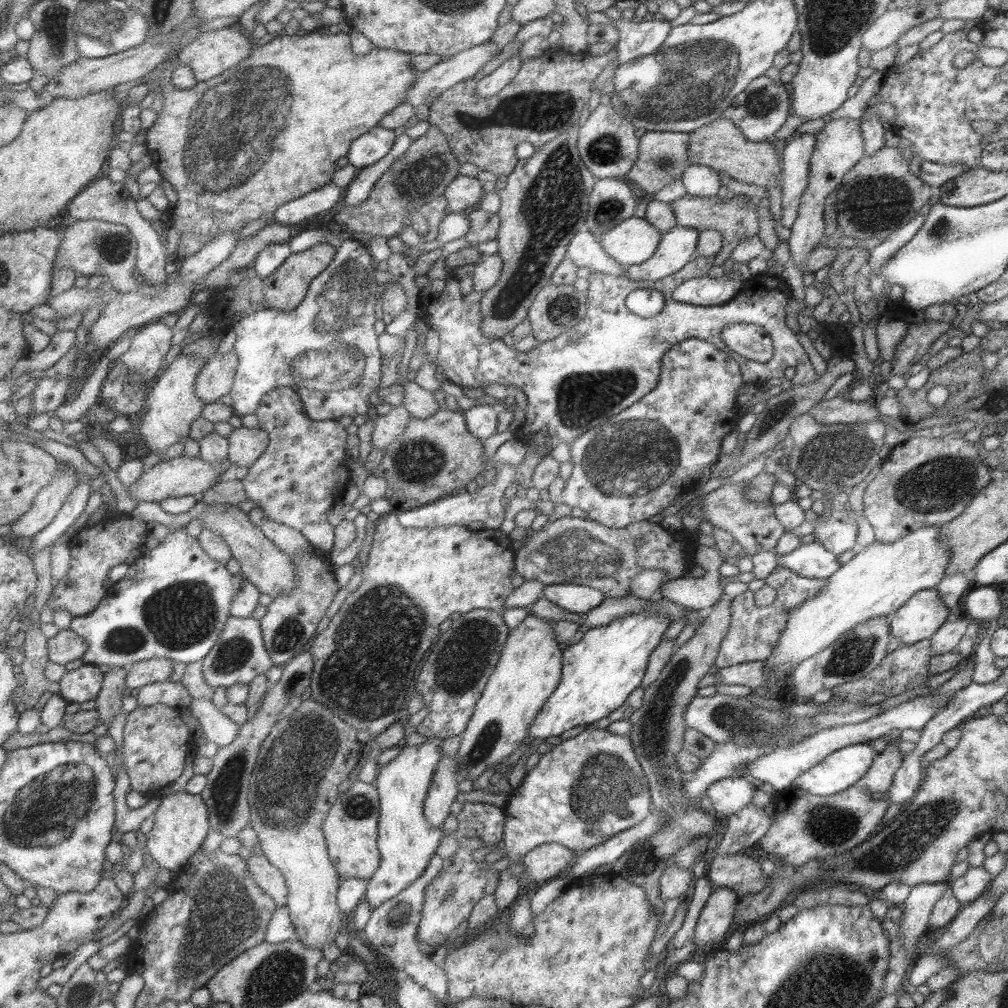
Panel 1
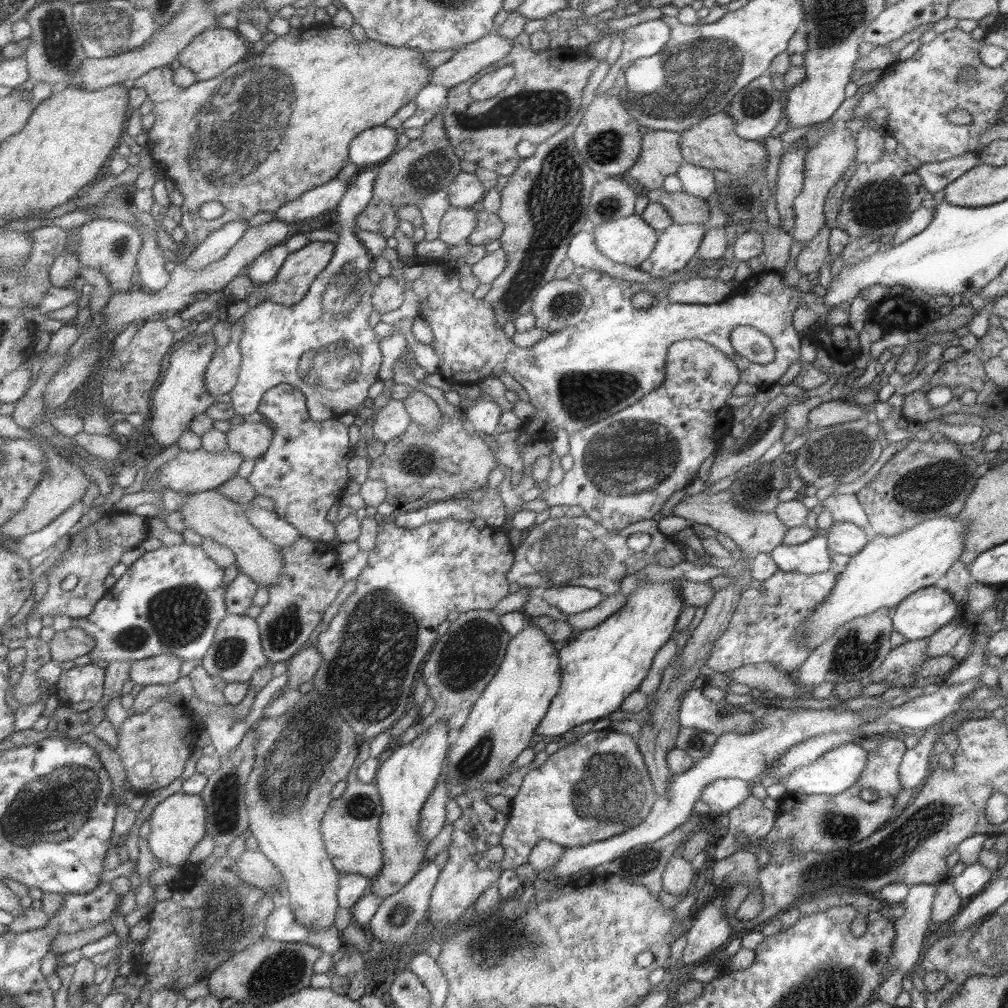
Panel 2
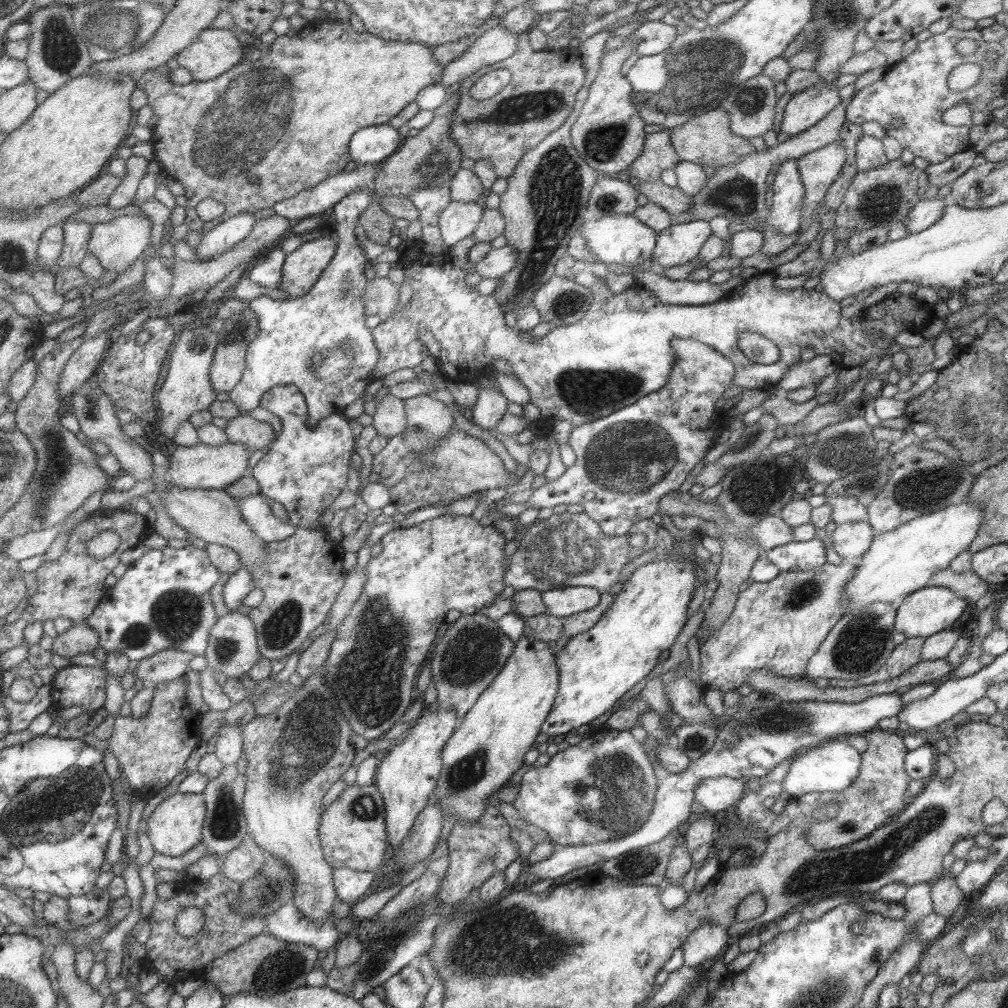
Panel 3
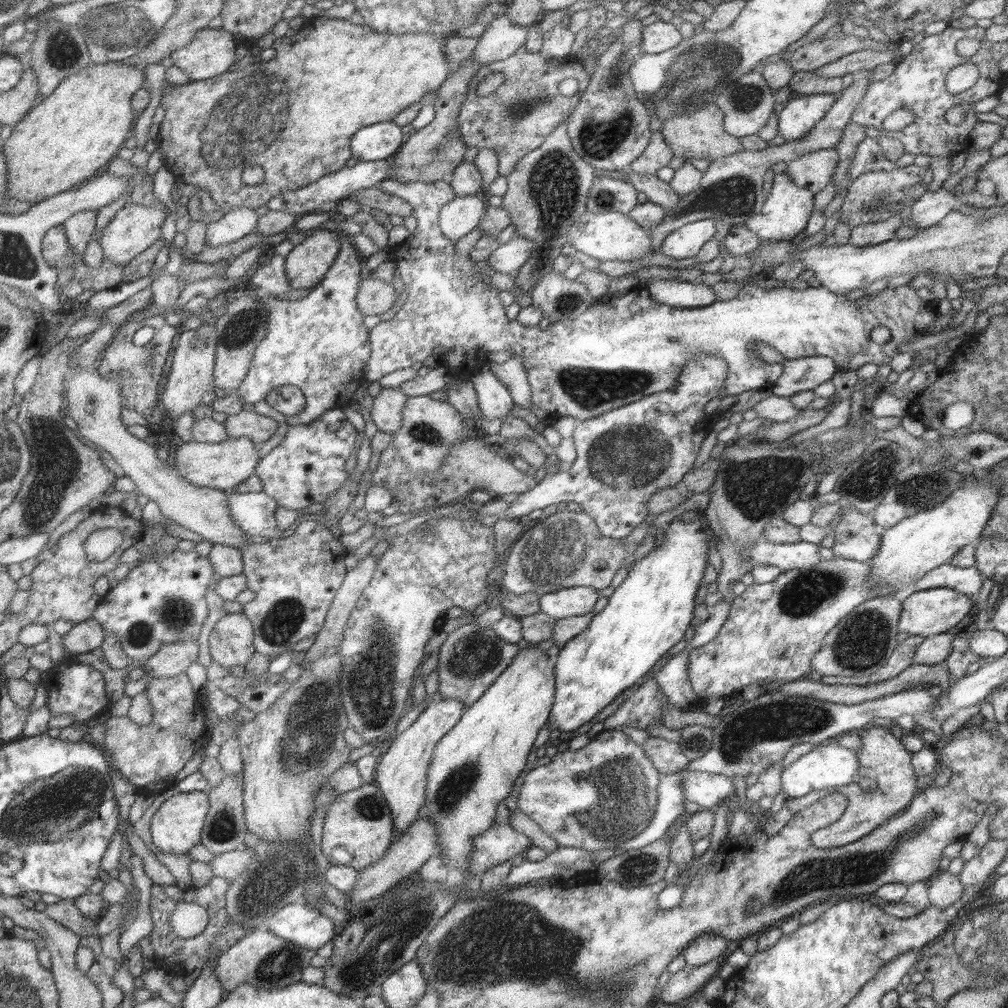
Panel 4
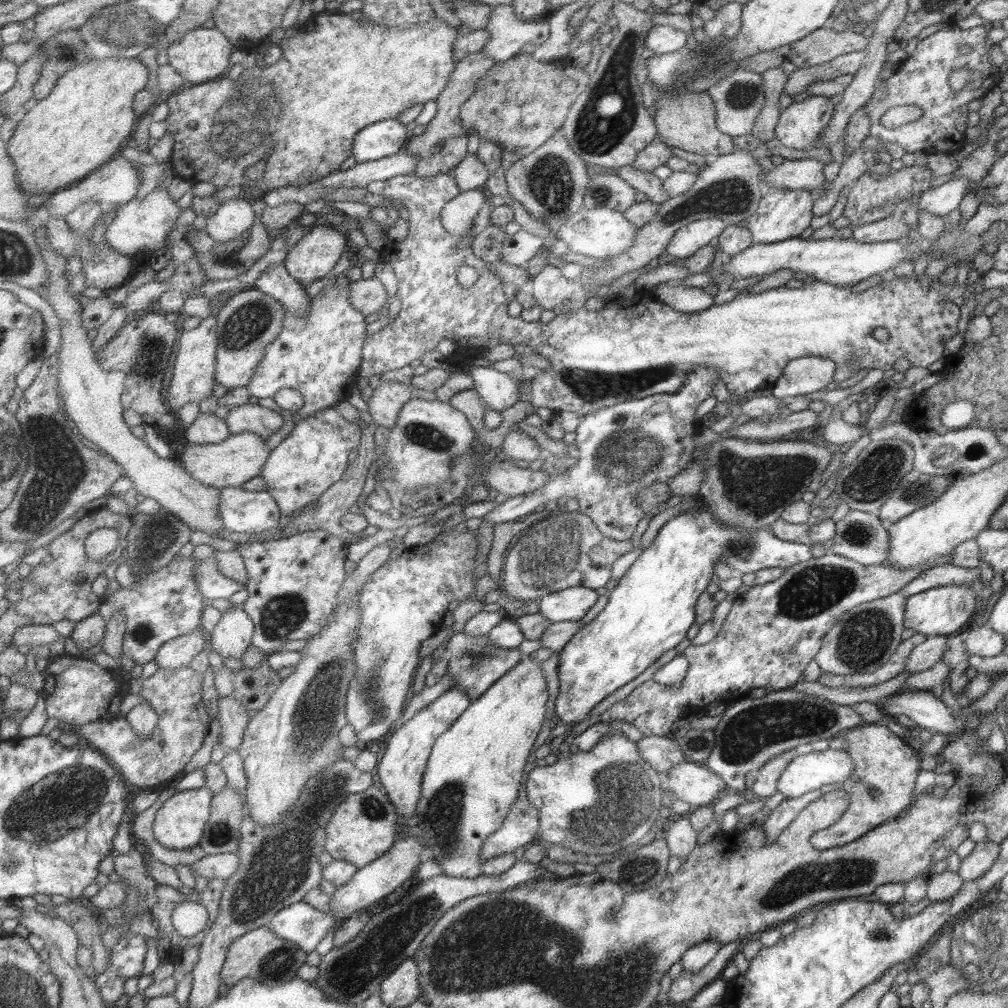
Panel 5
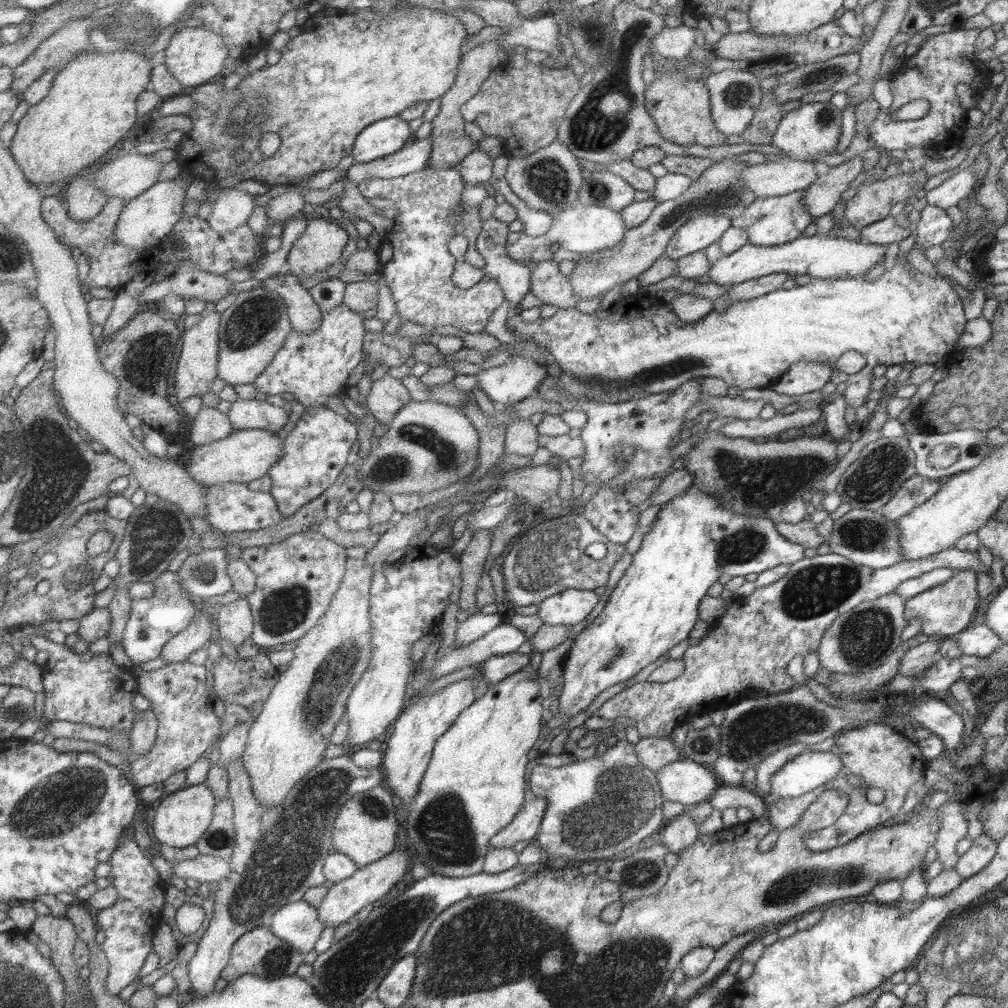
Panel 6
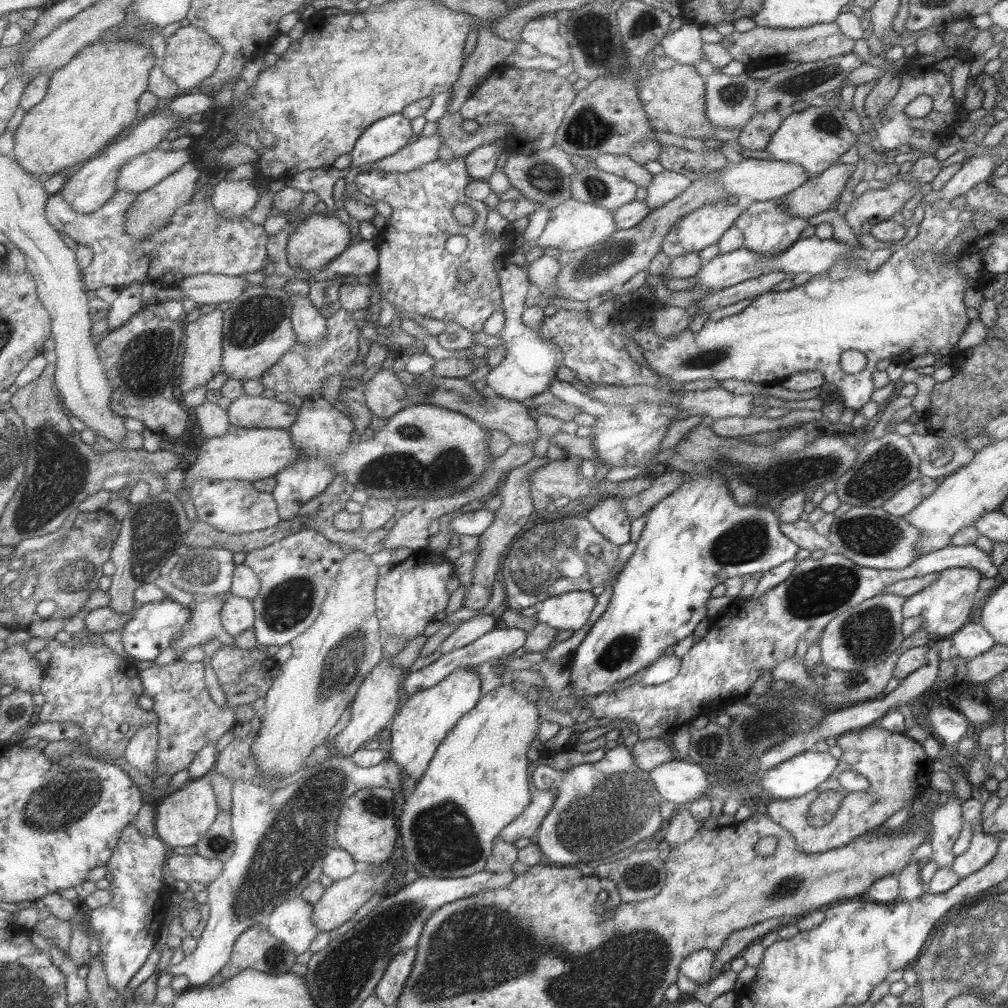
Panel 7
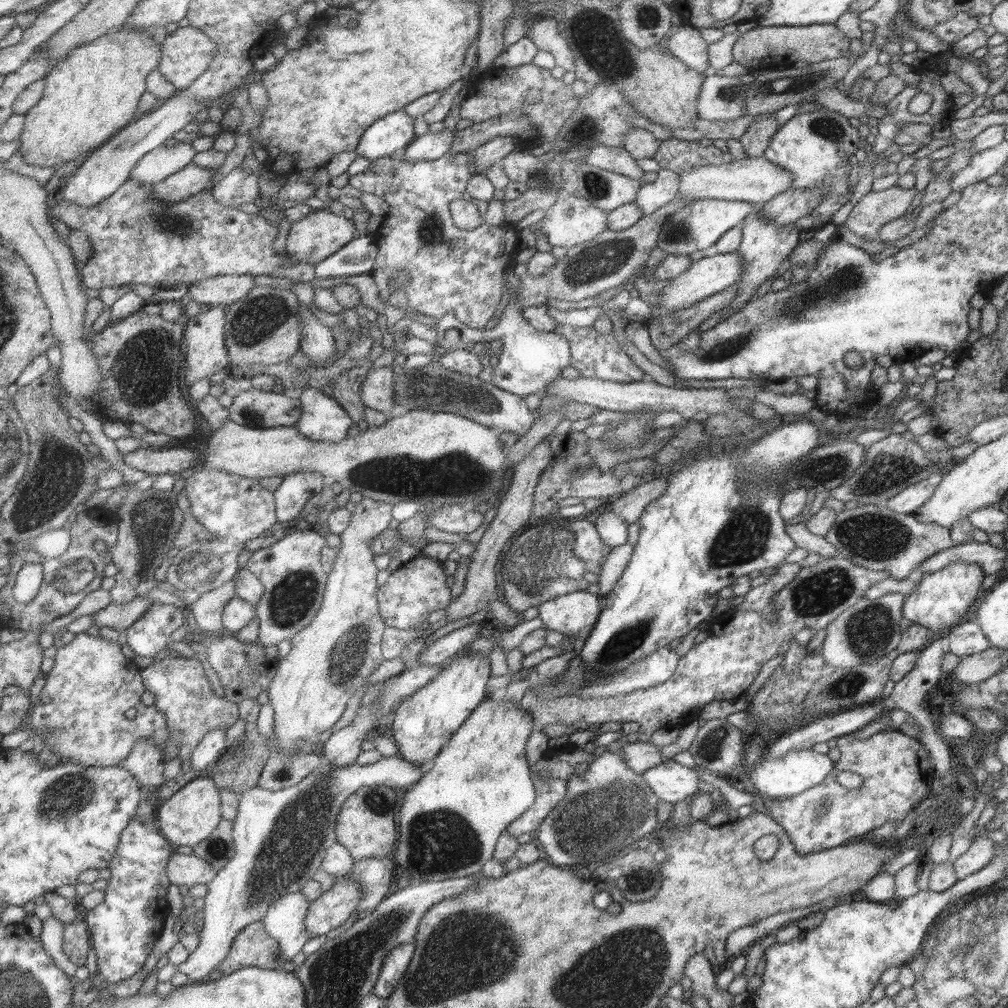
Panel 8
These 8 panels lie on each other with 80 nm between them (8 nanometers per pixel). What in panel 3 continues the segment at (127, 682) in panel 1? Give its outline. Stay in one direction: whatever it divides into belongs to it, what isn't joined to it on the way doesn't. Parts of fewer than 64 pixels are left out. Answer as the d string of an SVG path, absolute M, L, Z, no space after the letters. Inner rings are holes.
M166 648L154 655L138 660L134 678L142 680L145 685L155 685L185 676L189 660L193 658L188 652Z

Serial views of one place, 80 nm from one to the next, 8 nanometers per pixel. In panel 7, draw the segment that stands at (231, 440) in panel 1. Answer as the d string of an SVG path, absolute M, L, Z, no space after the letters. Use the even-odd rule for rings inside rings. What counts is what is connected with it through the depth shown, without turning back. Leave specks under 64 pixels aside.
M240 395L226 409L228 422L247 429L275 428L287 430L297 417L299 408L276 402L271 396Z

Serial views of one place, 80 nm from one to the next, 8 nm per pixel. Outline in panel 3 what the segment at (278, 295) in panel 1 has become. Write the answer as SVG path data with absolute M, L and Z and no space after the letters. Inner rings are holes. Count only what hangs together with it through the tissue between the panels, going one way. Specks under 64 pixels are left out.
M328 232L299 245L284 257L282 275L277 289L283 290L289 299L307 294L321 271L334 255L335 238Z

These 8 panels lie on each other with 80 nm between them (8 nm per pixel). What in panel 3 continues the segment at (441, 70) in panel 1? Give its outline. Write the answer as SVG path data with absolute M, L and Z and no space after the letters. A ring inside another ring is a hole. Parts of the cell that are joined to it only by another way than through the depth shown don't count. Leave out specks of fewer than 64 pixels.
M500 23L479 34L465 54L442 67L439 82L446 88L459 85L481 67L506 60L517 48L517 34L504 30Z

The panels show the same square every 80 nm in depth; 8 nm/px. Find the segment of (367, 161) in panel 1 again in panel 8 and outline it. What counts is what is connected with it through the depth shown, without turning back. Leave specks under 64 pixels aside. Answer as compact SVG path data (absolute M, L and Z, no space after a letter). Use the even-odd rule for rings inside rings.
M403 109L378 118L359 137L356 156L374 161L396 155L414 139L413 121Z

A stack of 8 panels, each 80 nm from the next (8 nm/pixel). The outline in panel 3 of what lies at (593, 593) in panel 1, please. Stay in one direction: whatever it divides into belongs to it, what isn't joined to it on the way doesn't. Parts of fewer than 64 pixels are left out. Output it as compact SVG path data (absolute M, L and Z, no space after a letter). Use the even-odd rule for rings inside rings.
M559 587L540 593L546 612L553 616L569 616L593 608L600 592L589 587Z

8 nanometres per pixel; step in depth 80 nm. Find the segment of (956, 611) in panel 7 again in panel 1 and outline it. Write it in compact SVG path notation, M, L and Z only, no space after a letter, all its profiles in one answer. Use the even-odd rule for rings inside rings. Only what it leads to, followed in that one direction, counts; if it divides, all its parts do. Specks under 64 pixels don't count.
M935 588L920 590L909 597L889 616L889 634L898 638L900 645L909 646L930 636L952 613L941 602Z

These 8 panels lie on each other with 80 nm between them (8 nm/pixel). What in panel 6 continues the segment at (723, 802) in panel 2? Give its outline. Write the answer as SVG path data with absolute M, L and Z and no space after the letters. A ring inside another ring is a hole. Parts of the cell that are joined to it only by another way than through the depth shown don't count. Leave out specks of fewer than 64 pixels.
M684 757L655 772L663 799L686 808L707 801L721 784L709 766Z

